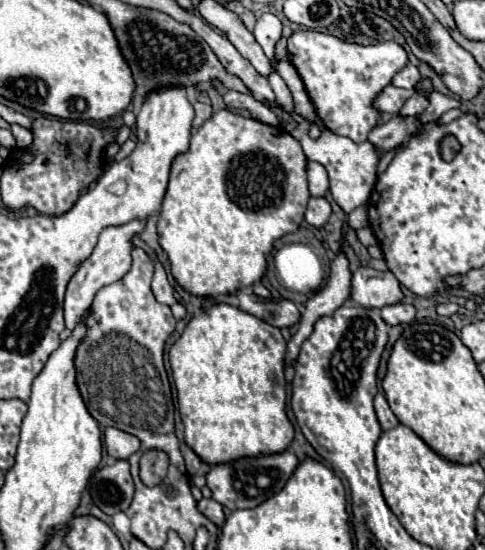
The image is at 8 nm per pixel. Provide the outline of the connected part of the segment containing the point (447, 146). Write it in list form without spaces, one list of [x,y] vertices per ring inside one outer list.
[[[451,135],[445,136],[440,142],[440,153],[445,161],[451,161],[460,151],[460,144]]]

